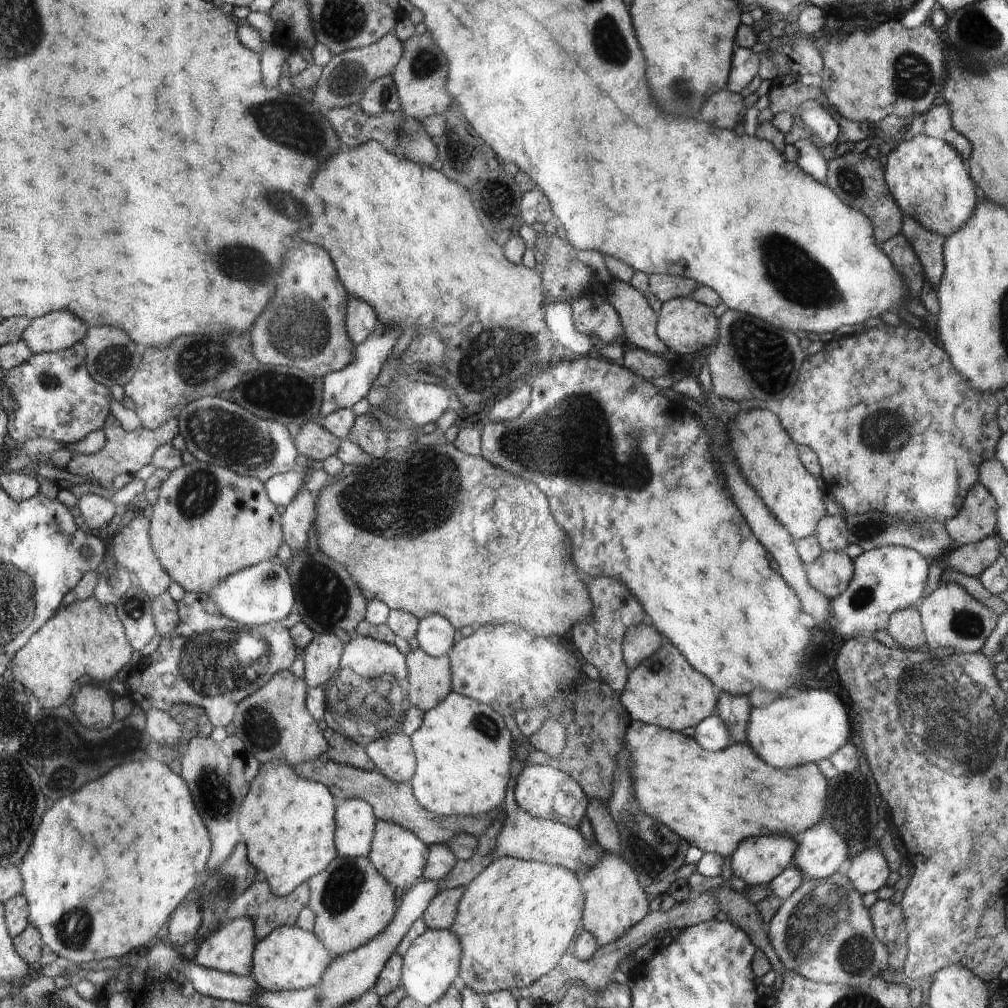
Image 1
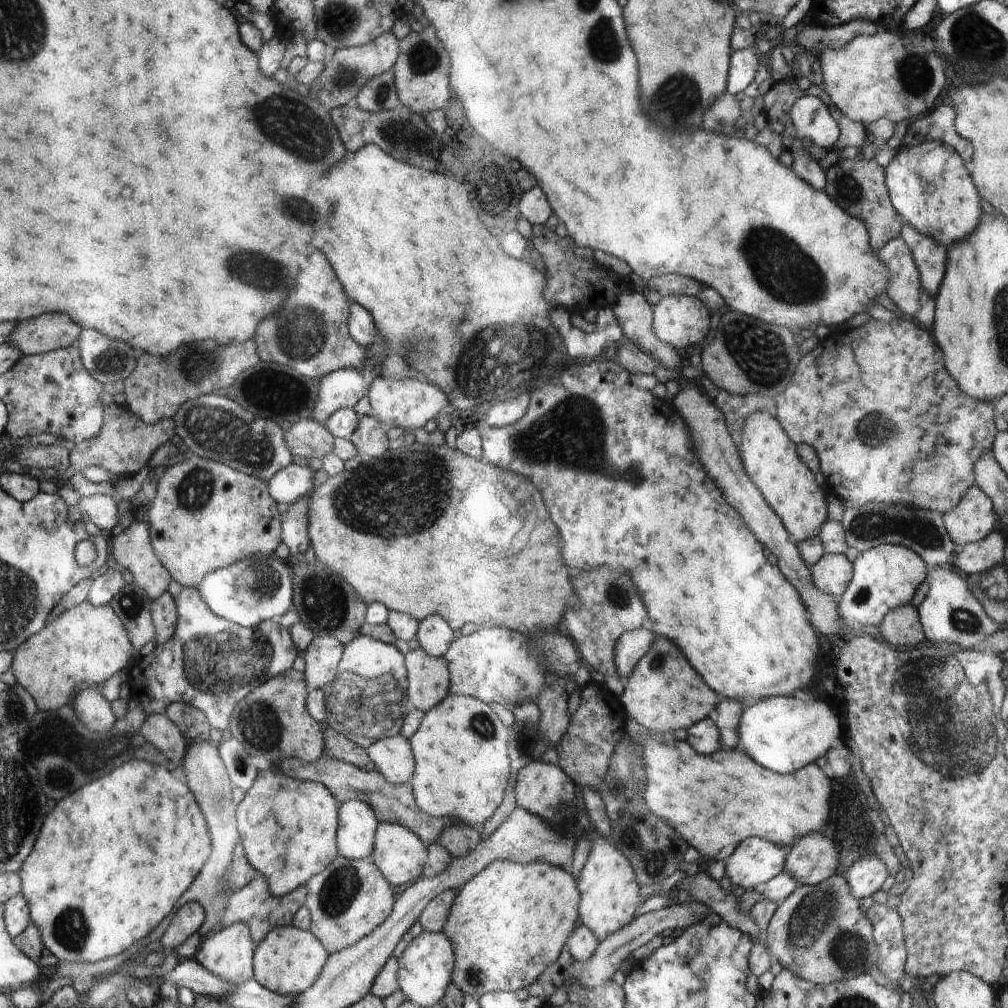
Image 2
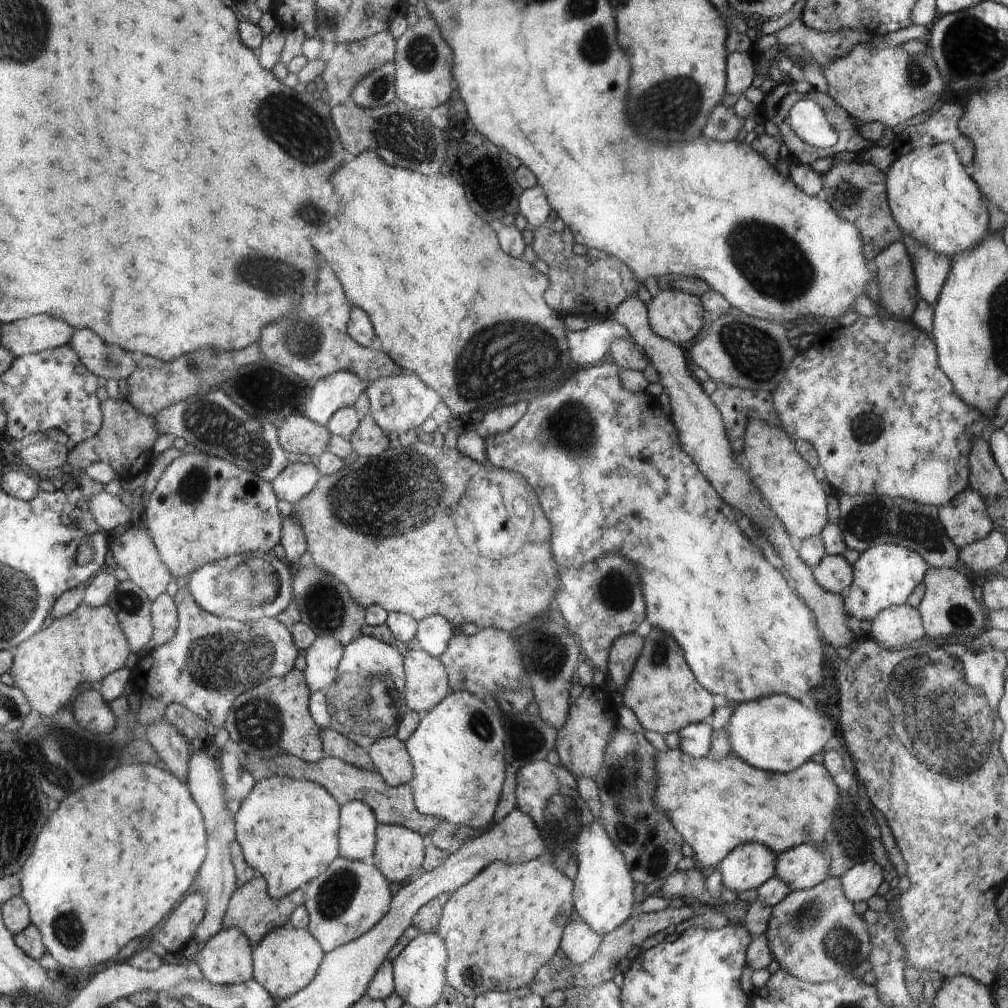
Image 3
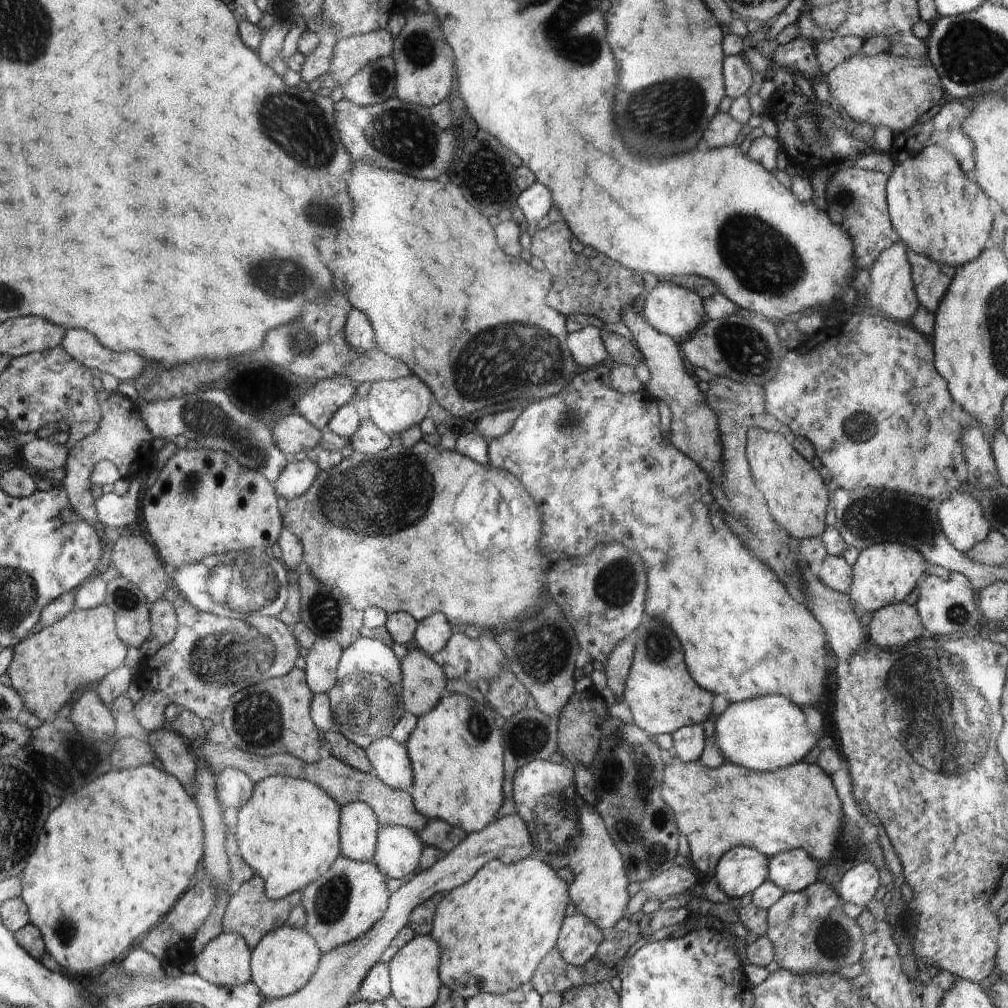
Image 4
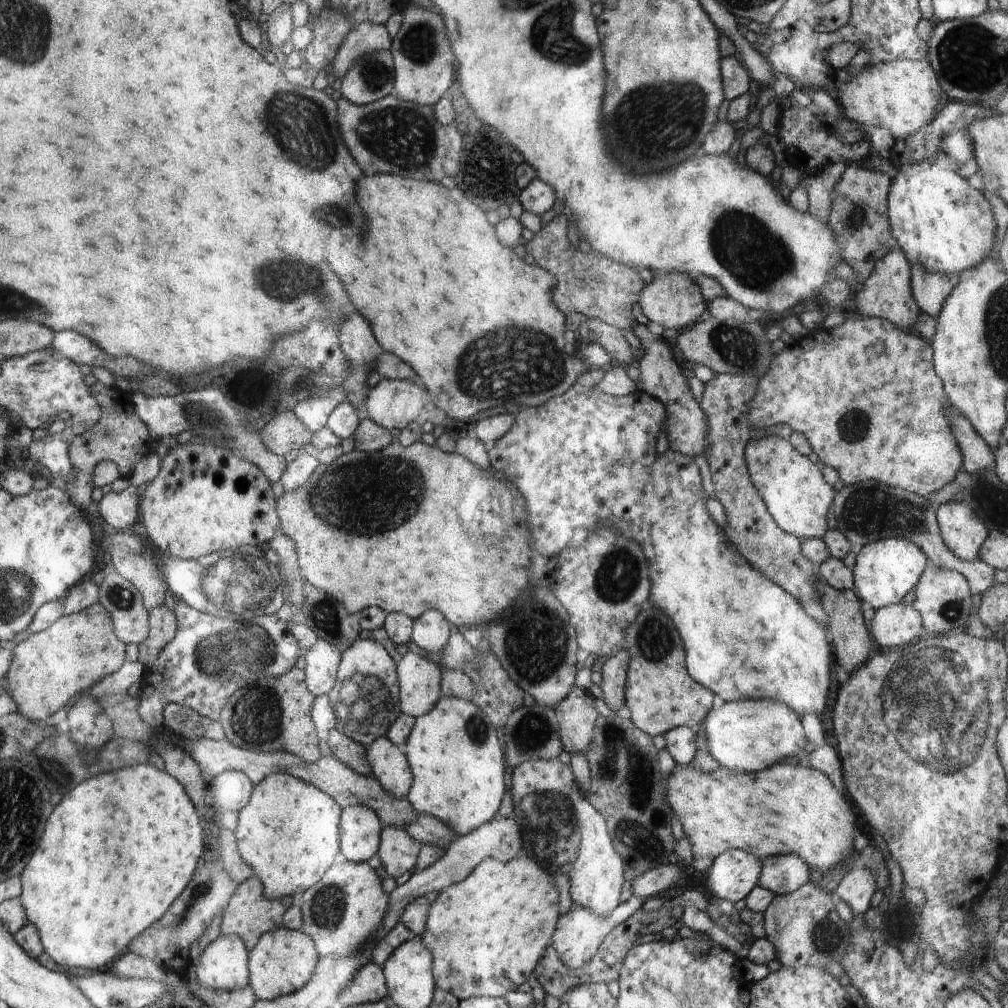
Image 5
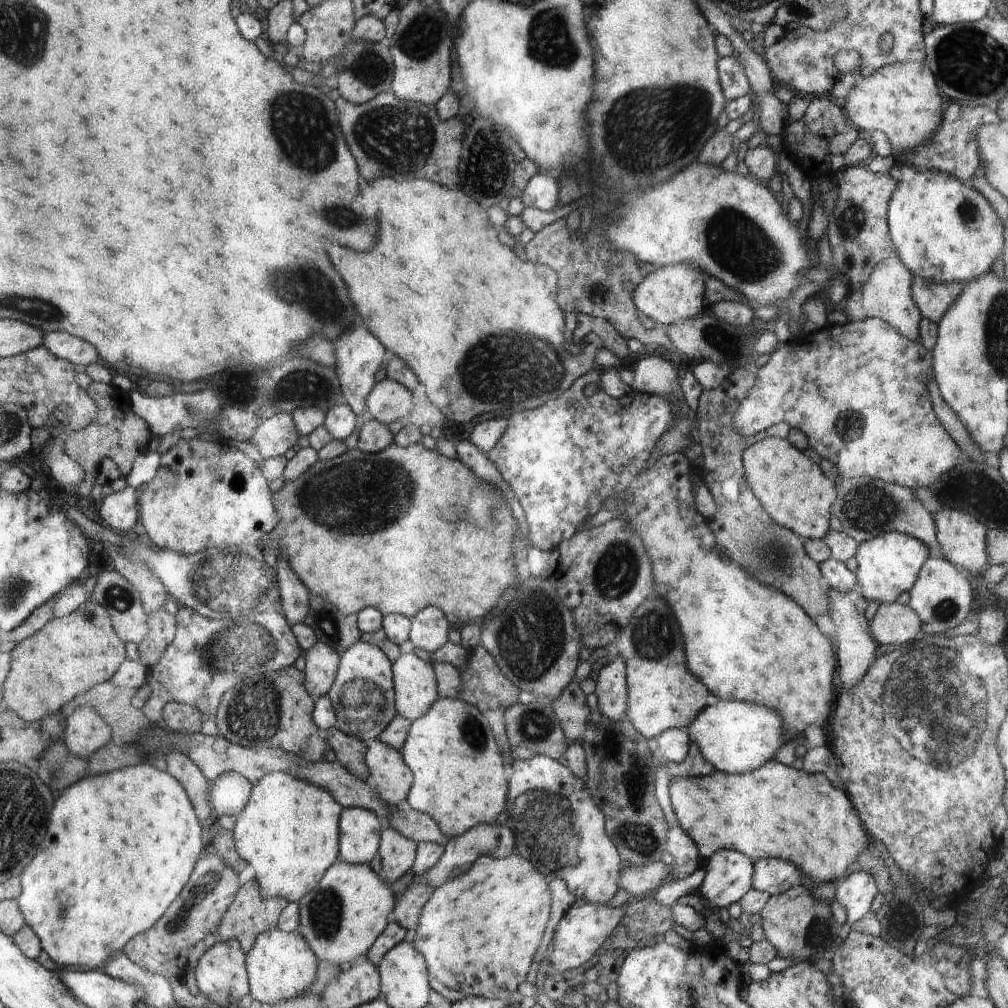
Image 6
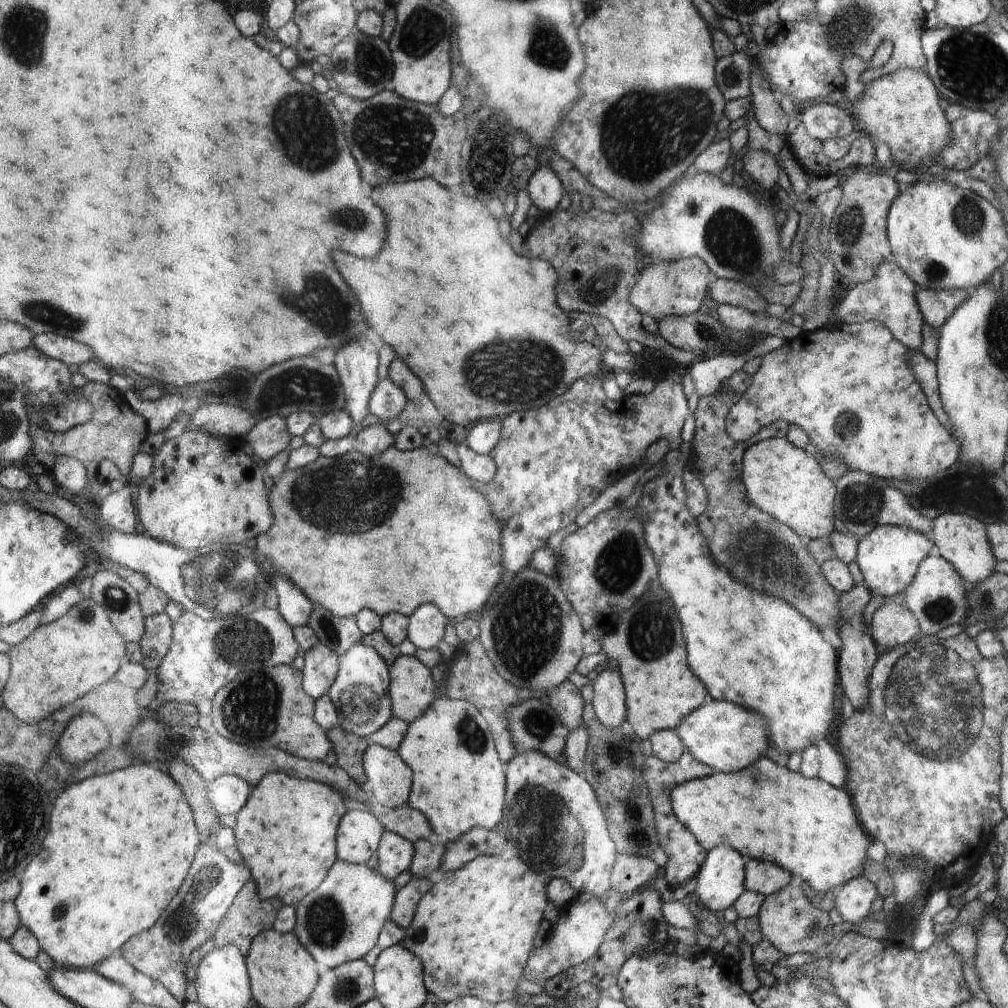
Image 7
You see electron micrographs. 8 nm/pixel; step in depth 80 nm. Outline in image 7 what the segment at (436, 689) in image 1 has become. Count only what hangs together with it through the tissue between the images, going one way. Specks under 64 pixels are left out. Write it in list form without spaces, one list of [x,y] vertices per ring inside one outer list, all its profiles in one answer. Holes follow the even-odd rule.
[[[400,654],[390,665],[390,676],[393,676],[393,687],[389,688],[389,693],[393,696],[395,716],[408,723],[420,718],[430,708],[430,704],[434,700],[434,680],[430,676],[428,667],[424,666],[415,655]]]

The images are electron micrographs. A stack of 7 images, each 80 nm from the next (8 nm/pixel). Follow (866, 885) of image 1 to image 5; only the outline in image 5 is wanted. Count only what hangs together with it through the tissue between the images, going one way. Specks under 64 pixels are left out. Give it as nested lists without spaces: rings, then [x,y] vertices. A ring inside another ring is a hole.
[[[858,864],[840,880],[833,897],[844,901],[852,909],[854,917],[863,916],[871,909],[876,890],[874,874]]]

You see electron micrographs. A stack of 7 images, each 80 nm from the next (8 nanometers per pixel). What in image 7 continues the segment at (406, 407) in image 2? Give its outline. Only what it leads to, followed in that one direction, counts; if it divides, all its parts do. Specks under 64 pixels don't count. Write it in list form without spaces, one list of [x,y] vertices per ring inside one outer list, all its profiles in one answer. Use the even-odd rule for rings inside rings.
[[[389,377],[376,383],[369,400],[369,412],[388,425],[406,408],[409,398]]]

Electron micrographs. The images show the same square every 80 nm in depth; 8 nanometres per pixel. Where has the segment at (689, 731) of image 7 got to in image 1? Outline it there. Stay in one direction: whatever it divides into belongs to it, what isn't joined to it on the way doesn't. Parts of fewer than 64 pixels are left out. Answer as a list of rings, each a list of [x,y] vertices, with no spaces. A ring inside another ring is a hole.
[[[804,690],[798,698],[778,698],[766,708],[754,708],[747,726],[750,746],[774,768],[790,768],[830,758],[850,741],[854,724],[840,697],[828,690]]]

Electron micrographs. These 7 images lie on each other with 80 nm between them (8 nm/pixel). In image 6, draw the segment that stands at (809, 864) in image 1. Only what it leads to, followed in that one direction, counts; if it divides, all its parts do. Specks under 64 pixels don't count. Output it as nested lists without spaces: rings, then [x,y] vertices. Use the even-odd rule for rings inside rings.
[[[758,860],[754,864],[752,888],[766,892],[769,896],[782,894],[790,886],[801,882],[803,876],[800,868],[788,860]]]

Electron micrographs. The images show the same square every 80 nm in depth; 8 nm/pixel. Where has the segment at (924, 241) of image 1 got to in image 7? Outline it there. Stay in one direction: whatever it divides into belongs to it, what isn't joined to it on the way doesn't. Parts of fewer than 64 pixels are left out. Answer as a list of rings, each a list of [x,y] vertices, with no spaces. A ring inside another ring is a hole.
[[[918,288],[915,294],[924,320],[935,329],[950,318],[950,315],[969,297],[967,289],[937,290]]]

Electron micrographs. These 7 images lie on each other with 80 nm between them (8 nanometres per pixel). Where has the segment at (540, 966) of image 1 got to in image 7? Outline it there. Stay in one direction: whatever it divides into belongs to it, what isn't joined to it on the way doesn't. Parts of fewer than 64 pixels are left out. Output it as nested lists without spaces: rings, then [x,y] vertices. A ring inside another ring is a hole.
[[[508,843],[500,857],[478,855],[478,860],[472,860],[458,872],[437,874],[428,892],[430,896],[426,894],[426,900],[418,904],[418,916],[413,916],[414,924],[405,929],[400,944],[421,957],[426,988],[444,1003],[470,995],[494,1004],[518,999],[518,986],[528,966],[530,950],[539,947],[536,946],[538,930],[546,924],[546,908],[550,908],[546,892],[546,880],[542,880],[538,872],[532,872],[530,866],[518,858],[516,848]]]

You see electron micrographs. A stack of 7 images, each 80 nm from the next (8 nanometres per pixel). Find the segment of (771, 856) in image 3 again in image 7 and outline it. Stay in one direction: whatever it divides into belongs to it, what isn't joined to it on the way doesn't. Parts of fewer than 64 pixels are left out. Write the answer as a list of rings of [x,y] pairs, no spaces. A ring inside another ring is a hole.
[[[717,846],[708,852],[697,878],[693,898],[722,914],[744,892],[744,858],[730,846]]]

